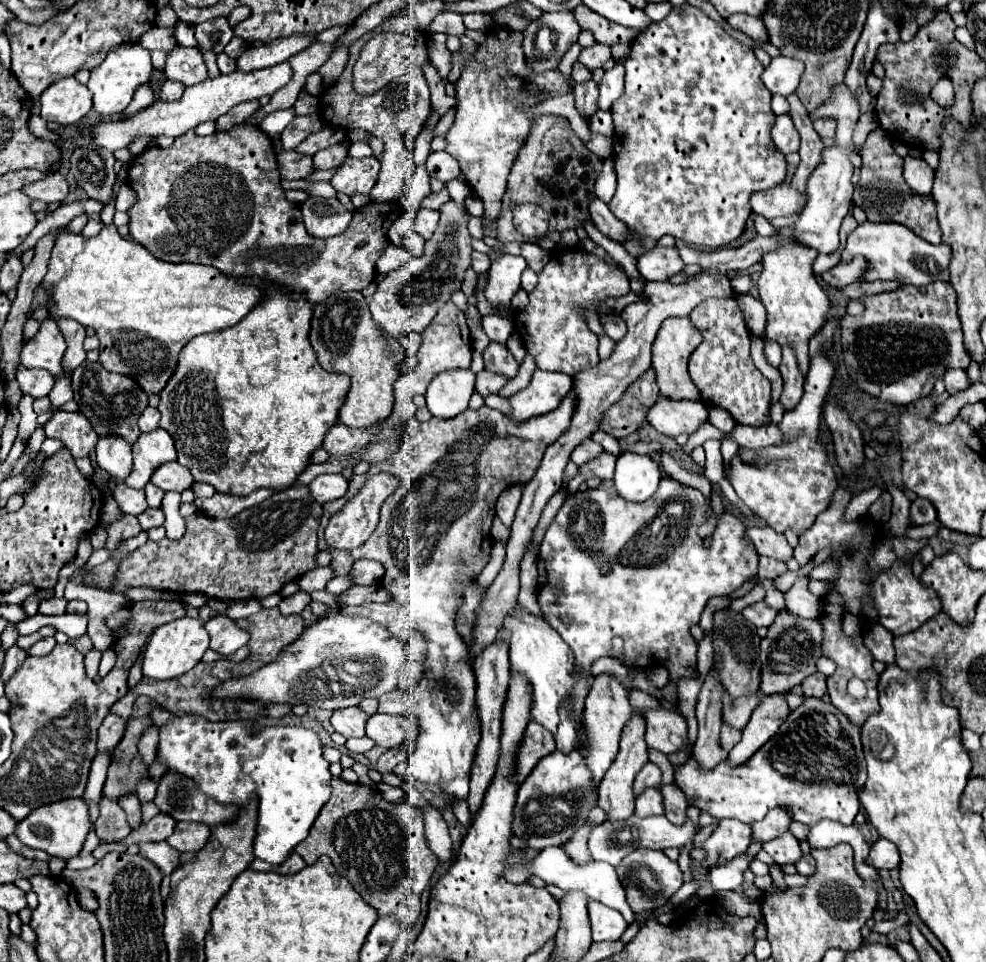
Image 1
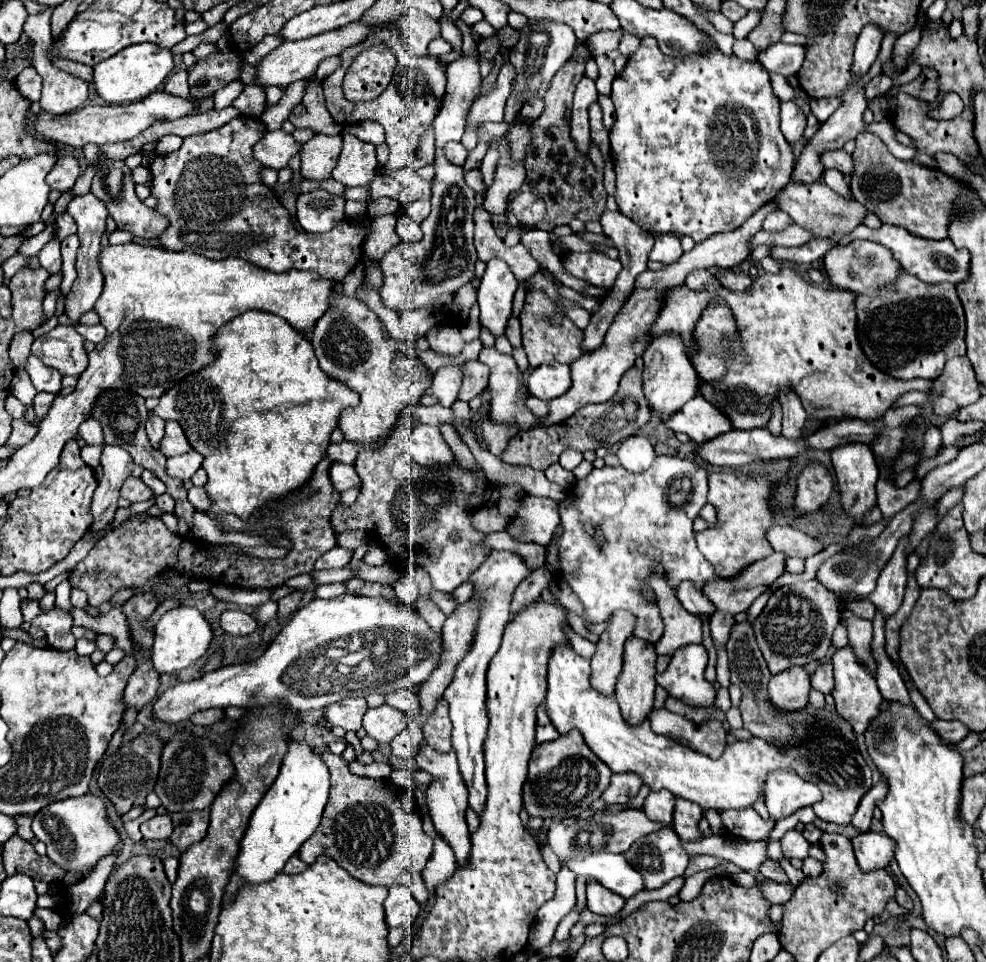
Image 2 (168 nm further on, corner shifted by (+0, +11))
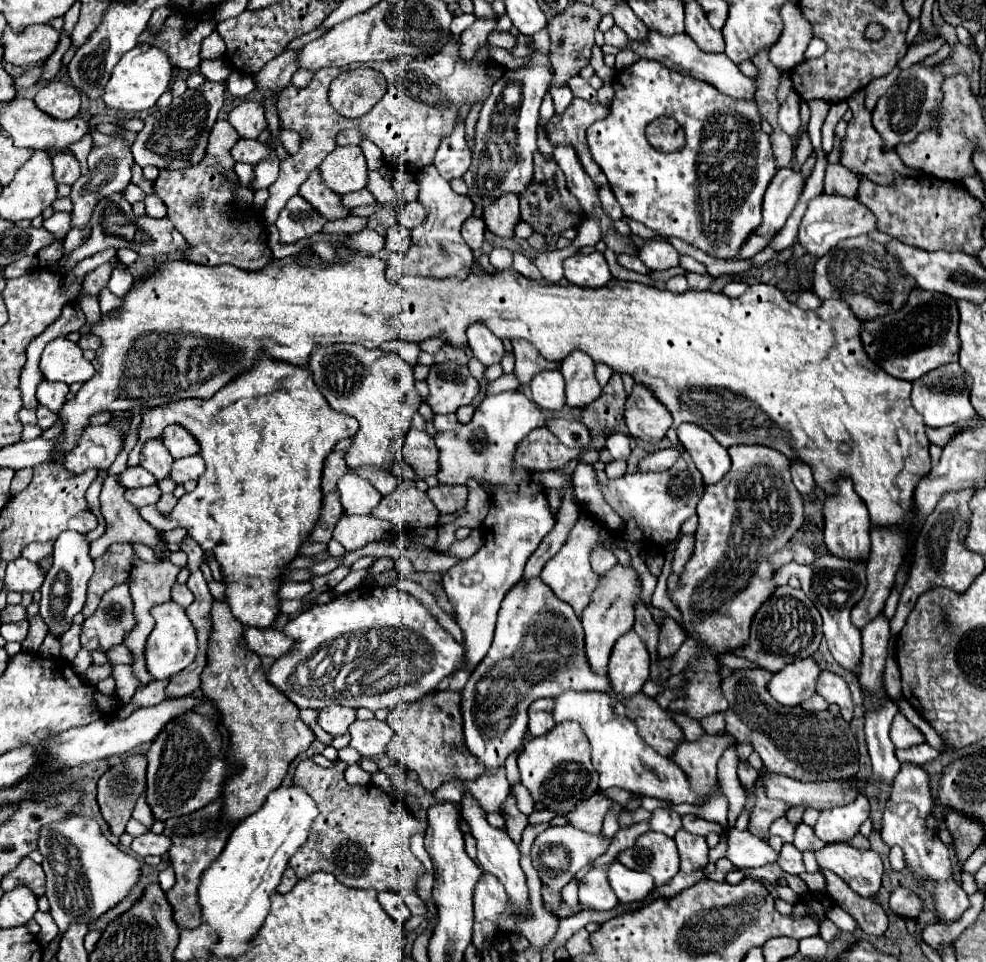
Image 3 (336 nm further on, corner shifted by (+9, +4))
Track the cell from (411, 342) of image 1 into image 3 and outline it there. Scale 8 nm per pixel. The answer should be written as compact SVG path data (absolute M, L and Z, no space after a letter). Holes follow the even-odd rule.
M495 248L489 254L490 264L497 270L503 270L511 267L513 262L513 255L506 248Z

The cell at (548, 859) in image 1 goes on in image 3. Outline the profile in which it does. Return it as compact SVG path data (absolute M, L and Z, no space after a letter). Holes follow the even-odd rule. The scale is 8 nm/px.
M619 861L607 865L607 875L609 885L621 903L637 903L653 889L651 875L643 871L631 871L623 867Z

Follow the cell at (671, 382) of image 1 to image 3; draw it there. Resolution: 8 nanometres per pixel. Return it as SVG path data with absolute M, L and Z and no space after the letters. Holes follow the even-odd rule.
M635 383L625 403L625 423L633 437L655 443L665 437L673 417L647 385Z

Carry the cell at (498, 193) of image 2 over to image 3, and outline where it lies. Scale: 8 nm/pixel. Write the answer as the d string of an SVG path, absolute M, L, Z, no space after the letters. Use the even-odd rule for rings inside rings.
M501 195L491 207L483 209L483 221L491 233L511 237L513 227L519 221L519 197Z

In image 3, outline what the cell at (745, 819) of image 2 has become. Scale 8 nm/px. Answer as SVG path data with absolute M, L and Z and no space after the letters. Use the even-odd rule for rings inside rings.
M787 817L775 819L769 827L769 835L779 835L783 841L793 841L793 831L795 831L795 825L791 825Z

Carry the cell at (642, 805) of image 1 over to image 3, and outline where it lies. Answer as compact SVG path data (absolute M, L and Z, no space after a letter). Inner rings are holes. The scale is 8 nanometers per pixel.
M655 809L649 817L649 831L659 831L673 837L681 829L681 817L673 809Z

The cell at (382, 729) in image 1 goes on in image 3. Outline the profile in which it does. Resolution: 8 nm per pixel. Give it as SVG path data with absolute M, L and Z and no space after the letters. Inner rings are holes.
M375 717L351 723L349 733L351 733L351 747L355 747L363 757L373 757L383 753L389 741L393 739L393 729L389 727L389 723L379 721Z

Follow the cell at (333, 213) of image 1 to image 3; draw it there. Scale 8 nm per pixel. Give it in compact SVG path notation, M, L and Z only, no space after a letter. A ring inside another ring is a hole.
M295 195L293 199L287 201L283 211L279 213L277 229L279 229L283 243L295 243L311 233L321 231L325 227L325 223L327 221L323 219L323 215L319 215L319 211L315 211L315 207L311 207L311 203L307 203L303 197Z

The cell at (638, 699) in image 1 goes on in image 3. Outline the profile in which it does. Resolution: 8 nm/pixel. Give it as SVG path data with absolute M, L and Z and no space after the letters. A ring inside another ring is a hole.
M723 713L707 715L707 717L699 719L699 725L705 729L705 733L711 733L711 735L725 733L725 717L723 717Z

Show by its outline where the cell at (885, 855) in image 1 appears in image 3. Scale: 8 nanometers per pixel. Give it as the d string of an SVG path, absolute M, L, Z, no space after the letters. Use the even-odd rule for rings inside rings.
M831 843L815 851L819 867L831 869L861 897L873 897L881 889L883 861L873 849L855 849L847 843Z

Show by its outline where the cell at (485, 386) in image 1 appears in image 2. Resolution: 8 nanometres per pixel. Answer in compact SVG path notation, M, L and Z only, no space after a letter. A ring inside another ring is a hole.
M466 360L462 364L462 388L458 392L458 400L470 402L488 386L488 366L478 360Z

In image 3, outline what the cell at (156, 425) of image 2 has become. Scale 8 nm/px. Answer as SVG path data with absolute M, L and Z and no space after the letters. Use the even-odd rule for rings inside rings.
M149 439L139 455L139 465L143 465L147 471L151 471L157 481L169 477L171 463L173 463L173 457L169 455L169 451L165 449L161 439Z

